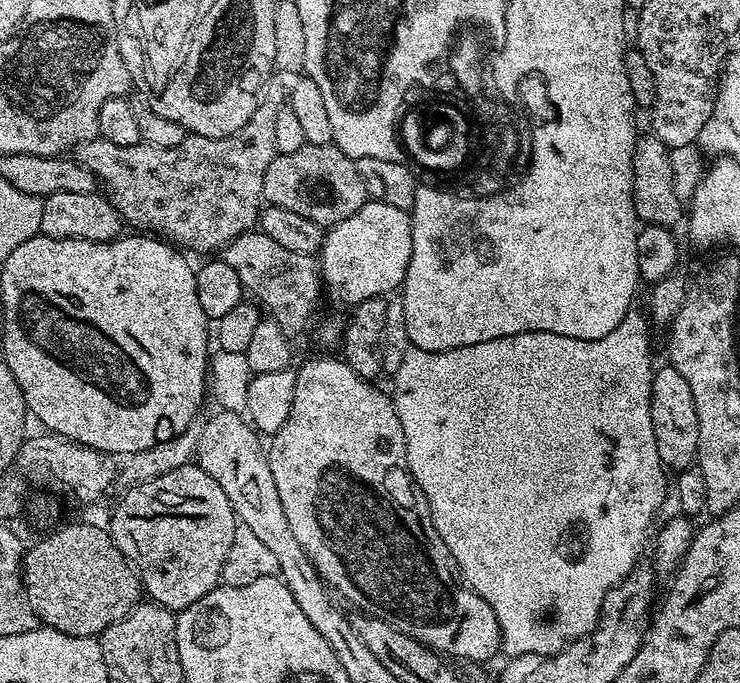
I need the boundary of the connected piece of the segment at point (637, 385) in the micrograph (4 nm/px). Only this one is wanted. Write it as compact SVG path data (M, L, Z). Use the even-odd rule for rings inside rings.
M629 310L626 318L606 334L606 338L594 338L593 340L583 340L582 338L562 338L562 334L546 334L545 332L523 332L522 334L510 334L506 338L494 338L490 342L474 342L474 346L458 346L454 350L445 352L431 352L421 348L409 347L406 358L402 358L402 366L394 373L396 380L390 387L390 395L394 406L398 410L398 422L402 422L402 434L406 442L406 458L408 459L408 469L413 480L418 482L422 494L426 494L430 514L434 522L434 530L446 542L446 550L456 563L457 573L467 587L474 589L477 594L484 599L494 610L494 618L498 618L500 627L500 646L505 657L525 656L526 654L538 654L539 656L554 656L557 652L569 644L572 640L577 640L585 636L587 632L593 632L597 622L600 620L600 611L602 602L611 588L616 588L632 573L641 563L640 555L644 552L644 543L649 543L650 532L648 536L648 527L652 524L652 519L656 516L656 511L660 508L660 503L664 500L664 495L669 495L670 480L667 480L664 463L660 460L658 454L658 442L654 442L654 426L650 418L650 398L652 397L652 378L654 375L654 363L652 364L652 344L648 341L648 328L650 321L643 311Z

